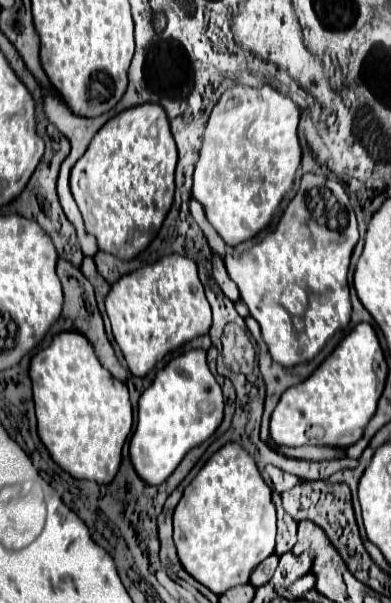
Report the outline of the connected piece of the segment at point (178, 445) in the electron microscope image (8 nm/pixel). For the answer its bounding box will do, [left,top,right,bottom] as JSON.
[130,350,222,484]

